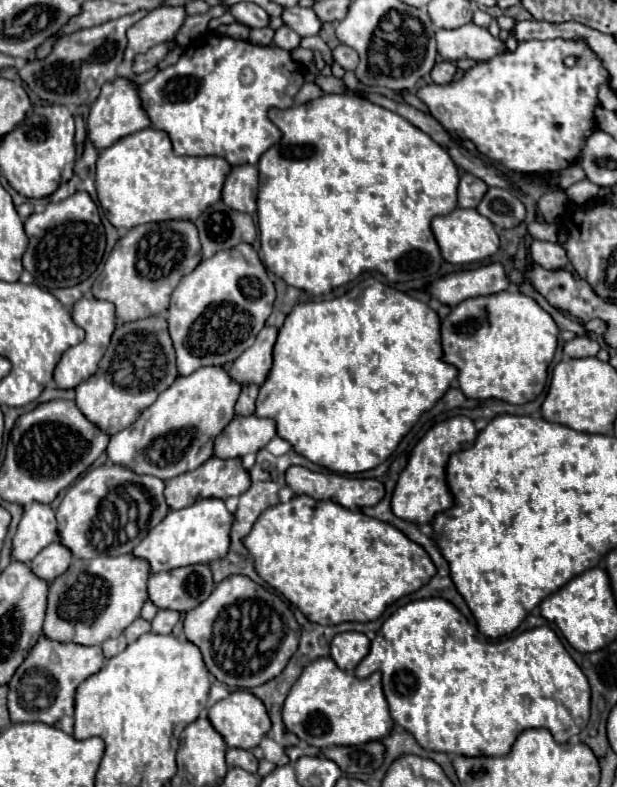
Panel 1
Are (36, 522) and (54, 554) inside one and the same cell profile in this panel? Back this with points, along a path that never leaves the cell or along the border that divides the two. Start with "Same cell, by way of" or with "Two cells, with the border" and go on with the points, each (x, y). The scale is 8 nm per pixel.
Two cells, with the border (28, 564), (31, 561), (33, 561), (33, 559), (43, 549), (45, 549), (45, 547), (48, 547), (49, 545), (52, 545), (55, 541), (60, 540)

